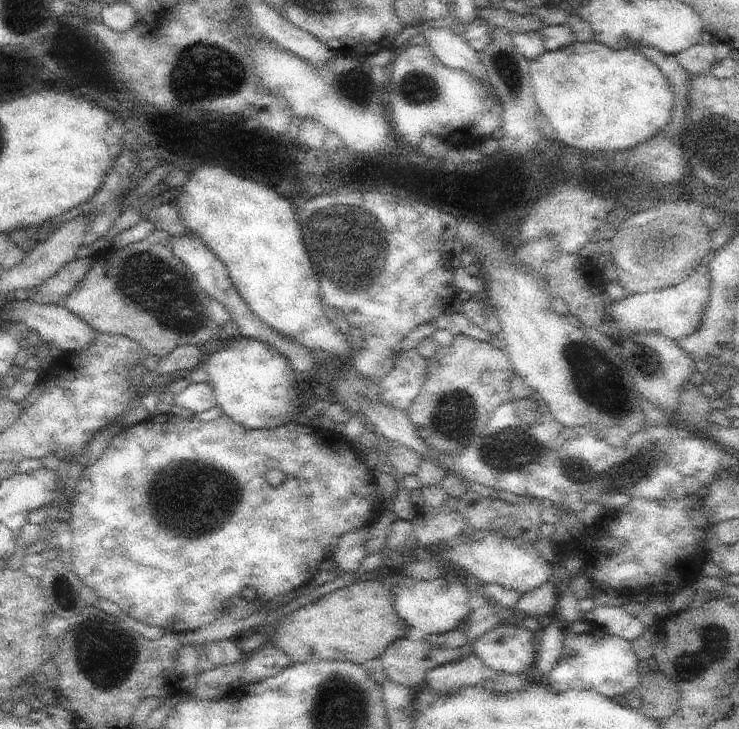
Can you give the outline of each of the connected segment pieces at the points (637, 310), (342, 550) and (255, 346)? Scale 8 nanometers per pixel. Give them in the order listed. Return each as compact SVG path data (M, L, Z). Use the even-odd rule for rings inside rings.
M706 262L698 264L698 268L677 286L650 293L626 293L607 308L607 316L613 321L616 329L612 339L618 343L630 338L632 334L642 332L662 334L676 342L688 338L696 330L700 330L711 290L712 276L710 266Z
M364 526L360 530L352 530L352 533L344 534L336 551L333 553L333 560L339 568L339 576L346 573L354 573L369 554L366 542L370 538L370 527Z
M239 334L224 340L222 346L216 342L202 350L208 352L205 352L200 368L208 374L207 382L212 386L223 414L255 430L284 426L297 419L300 404L299 379L290 360L274 346Z

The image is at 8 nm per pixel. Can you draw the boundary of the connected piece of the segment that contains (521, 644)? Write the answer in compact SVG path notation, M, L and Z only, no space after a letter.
M502 622L473 642L474 654L488 666L504 674L524 674L537 660L538 637L522 624Z

